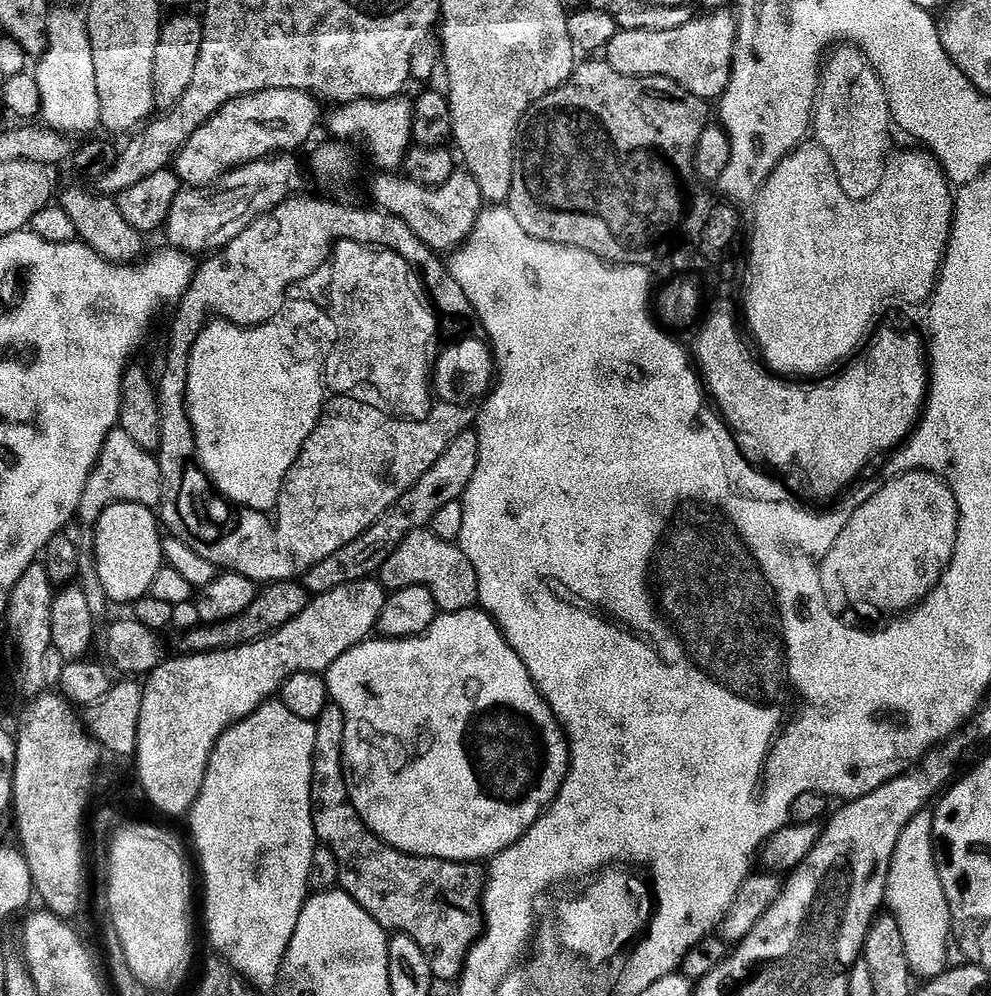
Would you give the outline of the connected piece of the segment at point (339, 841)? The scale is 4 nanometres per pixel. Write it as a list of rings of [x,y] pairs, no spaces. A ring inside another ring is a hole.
[[[329,703],[316,725],[316,761],[312,775],[312,798],[316,813],[316,831],[321,837],[329,836],[331,843],[345,857],[352,859],[352,868],[356,871],[356,884],[360,887],[359,899],[369,912],[375,914],[381,921],[393,924],[393,929],[407,930],[415,934],[421,941],[436,947],[440,955],[438,968],[452,978],[459,977],[468,959],[468,952],[480,939],[486,925],[484,922],[484,890],[486,887],[486,872],[479,863],[461,862],[459,860],[434,860],[430,856],[414,856],[401,852],[387,840],[380,839],[368,827],[363,815],[340,816],[344,812],[344,803],[350,800],[350,780],[346,775],[346,757],[344,755],[344,735],[348,718],[336,703]]]

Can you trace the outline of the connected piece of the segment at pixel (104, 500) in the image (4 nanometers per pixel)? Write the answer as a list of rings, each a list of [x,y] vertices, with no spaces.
[[[117,426],[102,446],[102,454],[90,474],[81,504],[86,513],[93,516],[98,511],[101,515],[115,504],[160,500],[164,496],[164,488],[166,477],[157,457],[139,445],[124,428]]]

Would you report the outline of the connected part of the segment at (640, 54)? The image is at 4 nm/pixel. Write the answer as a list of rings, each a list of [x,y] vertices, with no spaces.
[[[716,10],[705,20],[694,18],[678,30],[617,31],[608,43],[607,63],[618,74],[642,78],[670,78],[690,94],[705,102],[719,101],[724,91],[732,86],[732,62],[736,58],[738,24],[724,10]]]

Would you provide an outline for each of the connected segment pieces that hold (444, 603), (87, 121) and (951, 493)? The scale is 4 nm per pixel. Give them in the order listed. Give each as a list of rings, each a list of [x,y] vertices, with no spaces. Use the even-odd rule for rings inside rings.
[[[430,530],[410,533],[384,563],[382,576],[392,590],[427,585],[435,593],[439,607],[444,612],[461,612],[477,607],[480,598],[478,574],[468,554],[460,549],[459,543],[446,542]]]
[[[70,8],[57,9],[53,11],[48,19],[48,46],[47,50],[39,59],[38,70],[34,75],[38,82],[41,94],[41,117],[46,121],[45,125],[51,130],[60,132],[66,136],[72,134],[91,135],[92,131],[101,127],[101,104],[98,82],[96,78],[96,68],[94,68],[94,54],[92,54],[92,44],[90,42],[87,19],[77,11]]]
[[[927,470],[905,472],[880,488],[844,525],[836,540],[836,580],[846,603],[864,620],[889,619],[888,604],[901,604],[911,610],[939,585],[948,567],[956,559],[962,531],[960,502],[953,485],[943,475]]]

